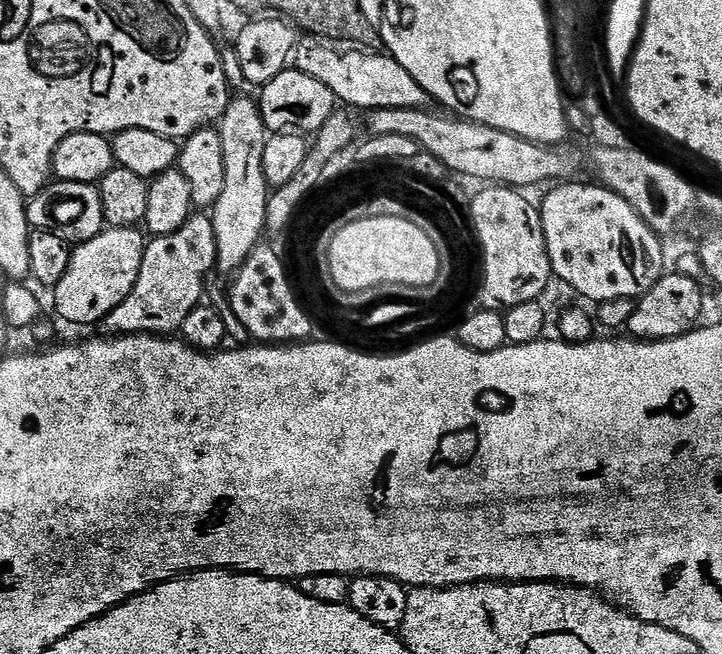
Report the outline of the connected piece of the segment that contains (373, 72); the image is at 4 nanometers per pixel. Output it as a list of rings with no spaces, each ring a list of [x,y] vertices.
[[[304,38],[294,49],[294,66],[310,78],[318,78],[336,96],[341,105],[367,110],[414,110],[427,109],[430,97],[418,82],[394,59],[393,56],[376,52],[339,52],[339,47],[329,46],[320,38]]]

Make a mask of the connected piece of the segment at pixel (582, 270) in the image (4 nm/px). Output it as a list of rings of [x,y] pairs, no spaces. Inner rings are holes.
[[[564,182],[556,188],[548,197],[545,198],[544,204],[539,205],[540,217],[542,218],[542,230],[546,234],[546,246],[550,254],[550,262],[552,263],[552,271],[558,279],[564,279],[576,291],[577,297],[588,300],[596,300],[595,302],[603,302],[605,300],[613,300],[614,298],[639,298],[645,292],[649,292],[653,286],[660,280],[664,268],[664,248],[660,245],[661,237],[653,232],[650,225],[630,206],[630,202],[626,202],[619,196],[617,192],[611,192],[609,188],[591,184],[568,184],[572,182]]]

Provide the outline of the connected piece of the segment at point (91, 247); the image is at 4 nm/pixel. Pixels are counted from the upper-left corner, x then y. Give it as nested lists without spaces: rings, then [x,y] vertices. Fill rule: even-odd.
[[[105,227],[103,232],[86,243],[75,245],[70,266],[54,290],[57,314],[68,324],[99,325],[104,321],[106,314],[110,314],[114,306],[122,306],[126,294],[134,290],[134,282],[138,282],[138,269],[142,266],[145,243],[145,233],[139,227]]]

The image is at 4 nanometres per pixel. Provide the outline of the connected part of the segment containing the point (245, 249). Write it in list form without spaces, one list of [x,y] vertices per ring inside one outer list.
[[[236,94],[231,97],[226,106],[226,110],[221,114],[218,121],[218,131],[220,137],[222,138],[222,162],[226,162],[226,182],[222,186],[222,195],[219,196],[218,202],[212,205],[210,209],[210,215],[212,217],[212,225],[214,226],[214,242],[216,243],[216,268],[219,271],[229,272],[229,274],[235,274],[239,271],[241,266],[247,262],[247,259],[250,258],[250,254],[257,245],[261,243],[262,238],[260,235],[265,235],[266,224],[267,224],[267,204],[270,195],[270,189],[268,183],[266,182],[266,176],[262,174],[262,153],[266,151],[266,142],[270,135],[267,128],[264,127],[262,122],[262,114],[260,113],[260,105],[255,99],[251,100],[251,95],[248,94]]]

